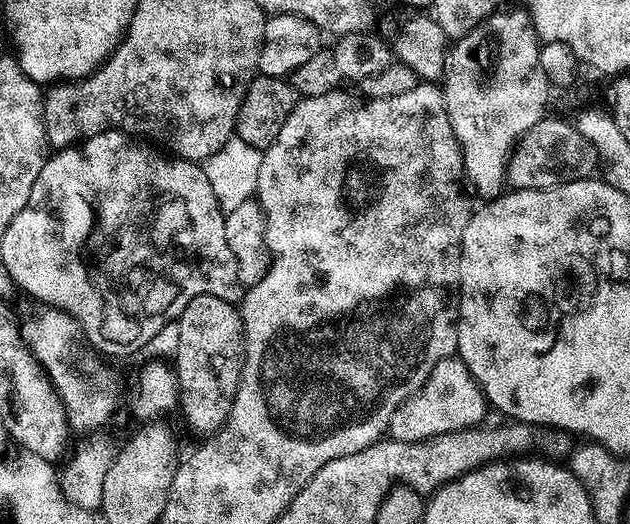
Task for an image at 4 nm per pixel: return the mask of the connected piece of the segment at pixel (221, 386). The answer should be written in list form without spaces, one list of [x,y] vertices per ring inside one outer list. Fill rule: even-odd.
[[[199,293],[190,296],[188,300],[182,304],[181,315],[177,318],[176,322],[179,325],[179,345],[175,354],[175,372],[177,374],[177,387],[179,390],[179,410],[185,416],[185,421],[194,429],[195,432],[201,433],[200,435],[212,435],[221,429],[225,425],[225,420],[229,417],[231,407],[235,403],[235,395],[237,394],[237,388],[241,382],[241,366],[243,364],[243,354],[245,351],[245,328],[241,322],[241,311],[236,304],[233,305],[232,300],[226,299],[224,296],[216,293]]]

